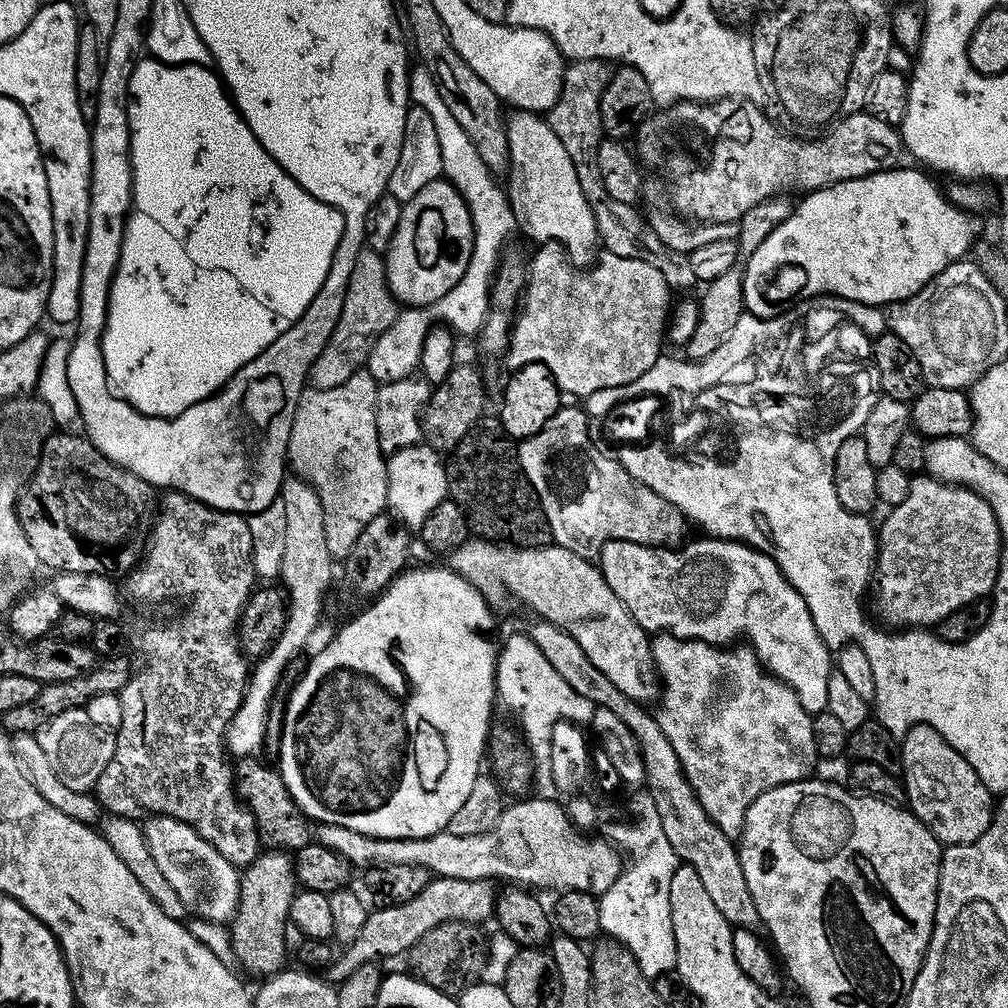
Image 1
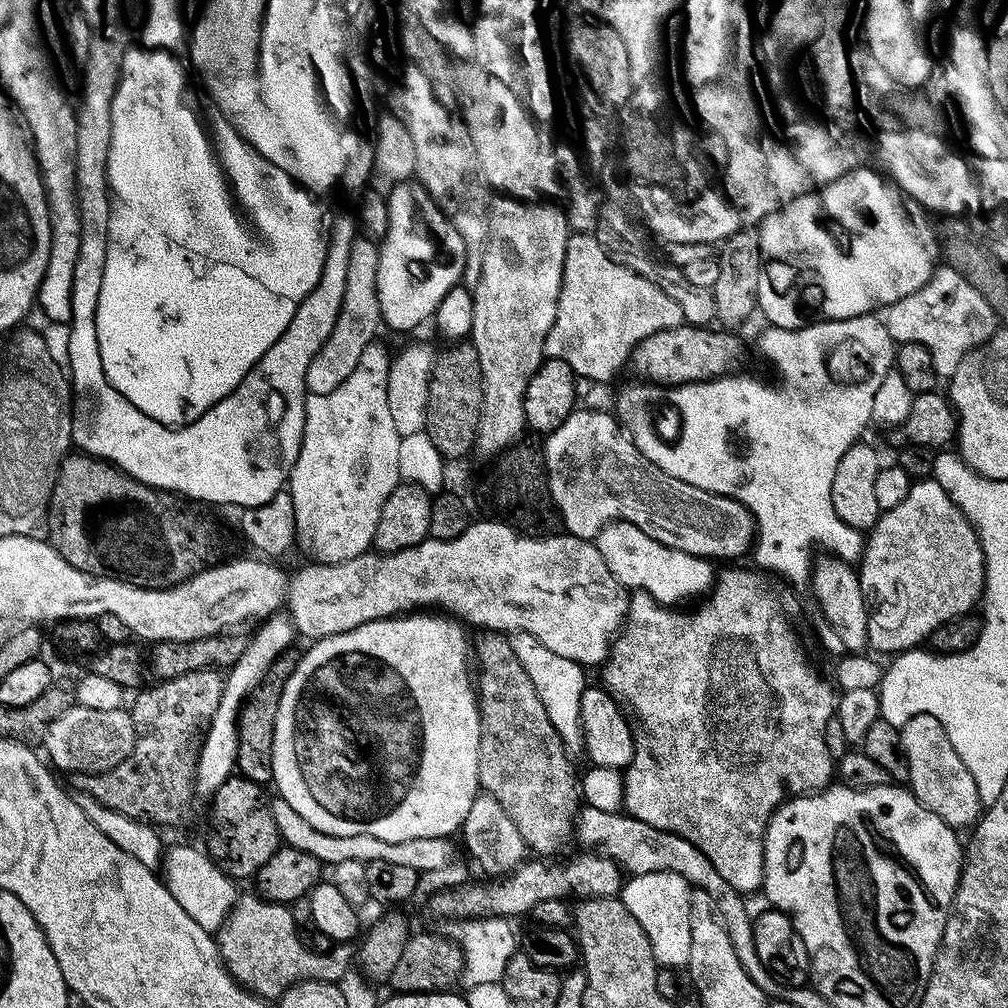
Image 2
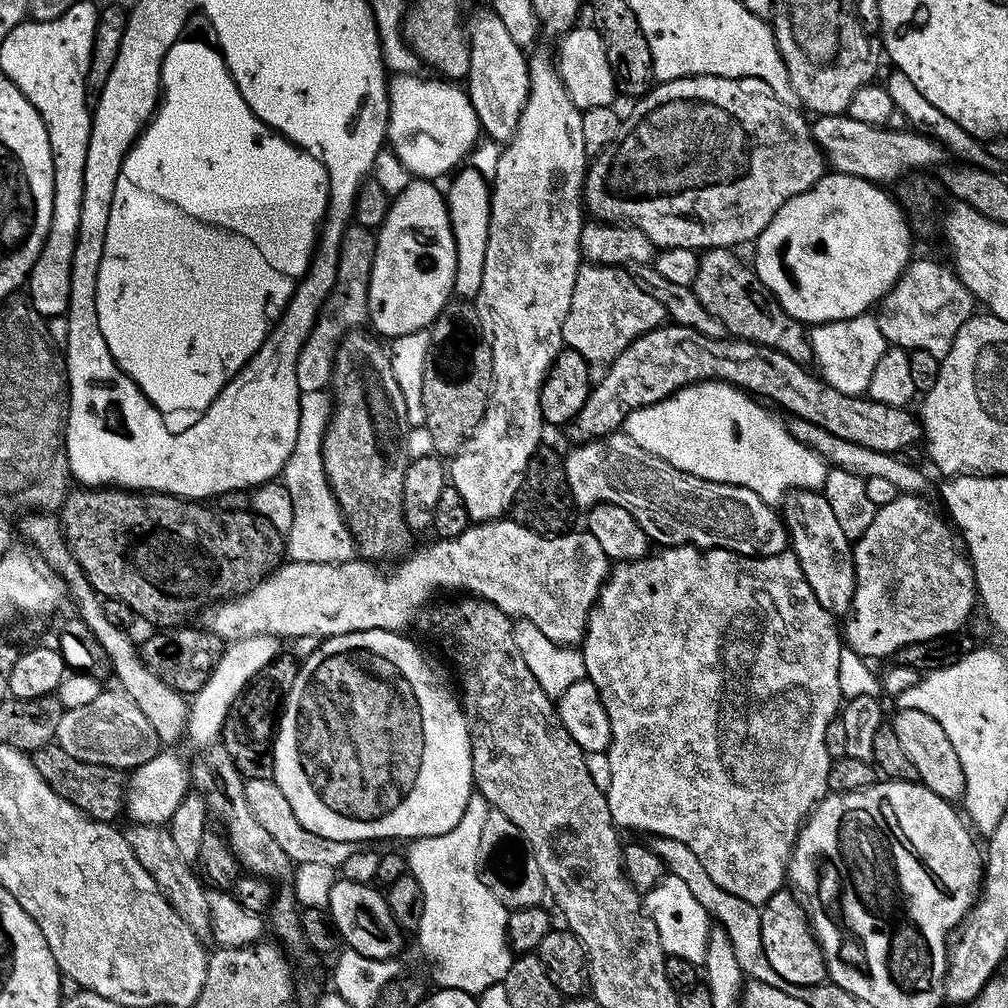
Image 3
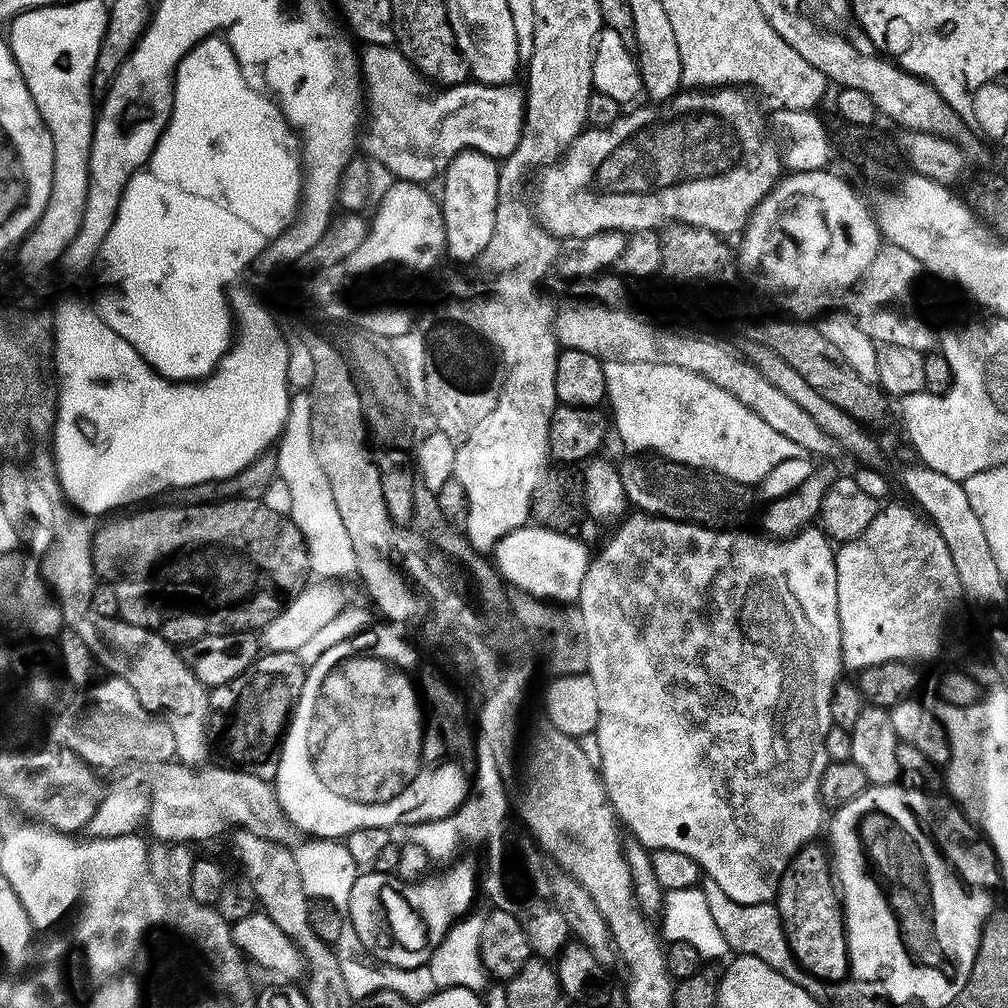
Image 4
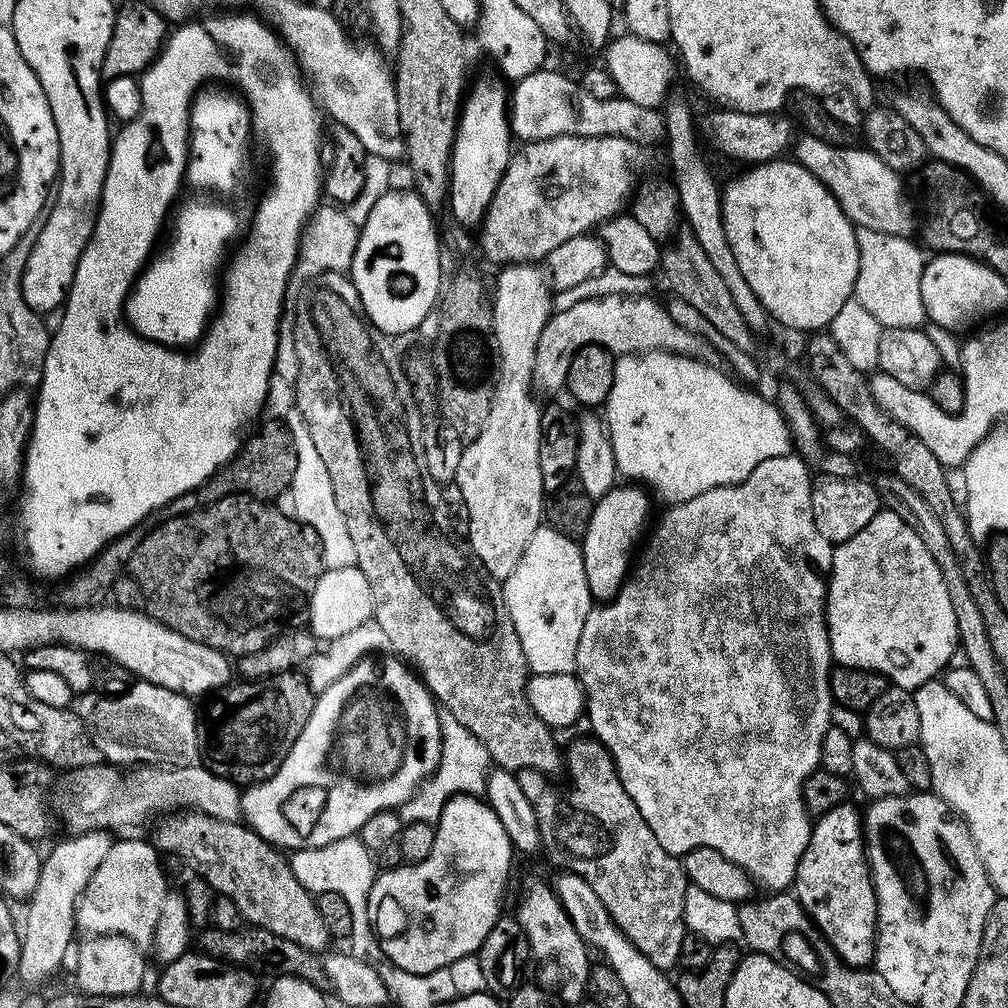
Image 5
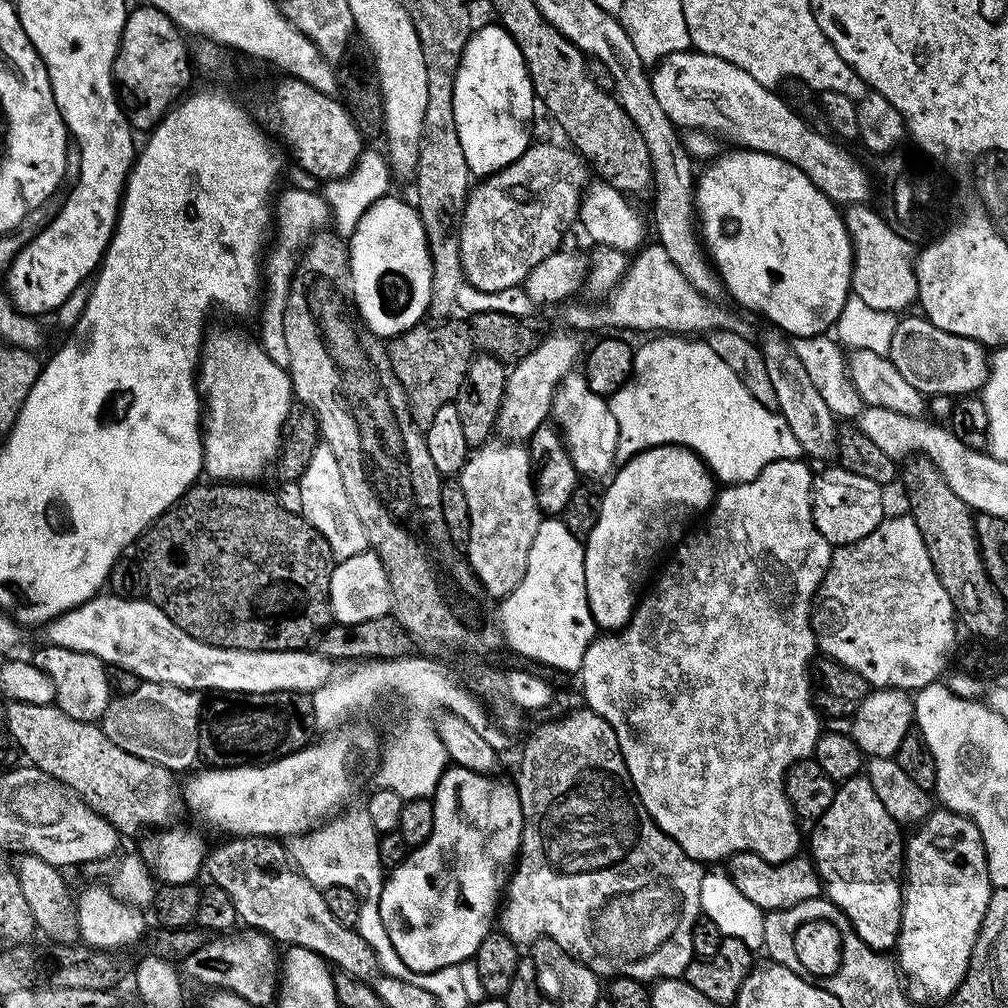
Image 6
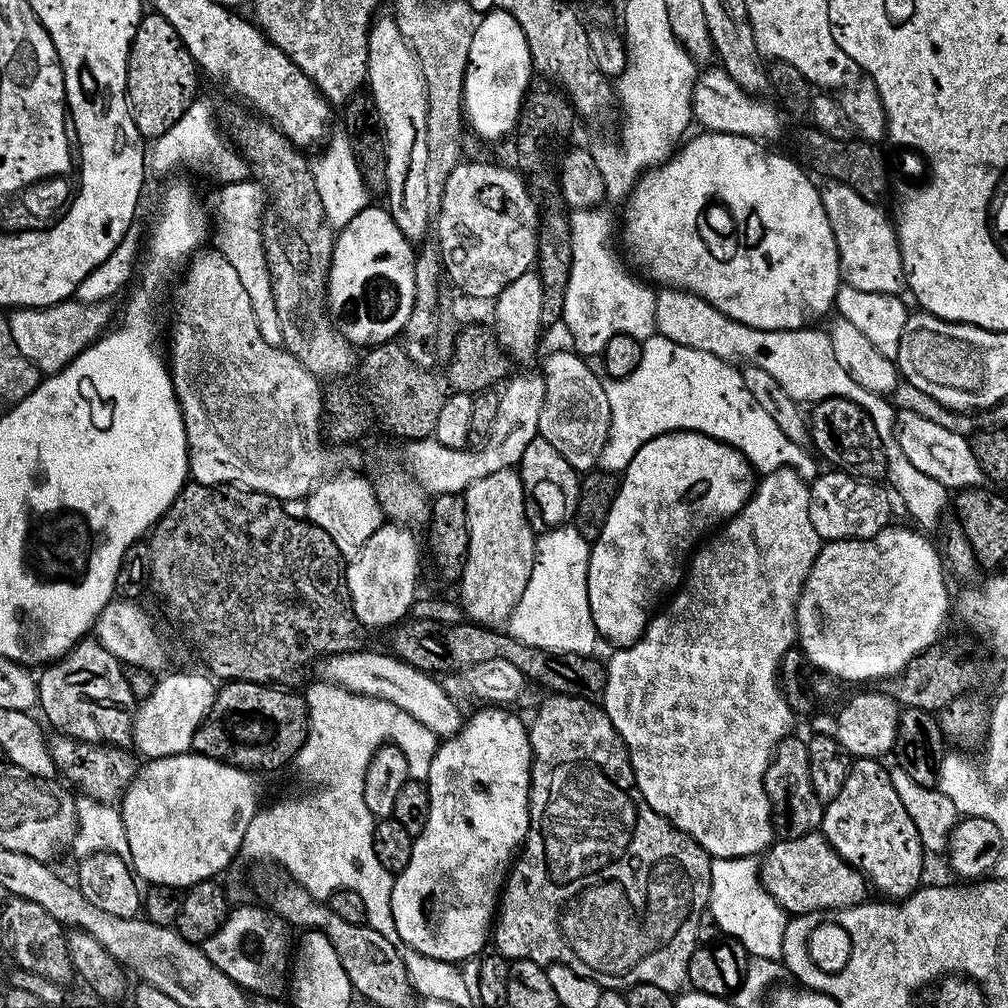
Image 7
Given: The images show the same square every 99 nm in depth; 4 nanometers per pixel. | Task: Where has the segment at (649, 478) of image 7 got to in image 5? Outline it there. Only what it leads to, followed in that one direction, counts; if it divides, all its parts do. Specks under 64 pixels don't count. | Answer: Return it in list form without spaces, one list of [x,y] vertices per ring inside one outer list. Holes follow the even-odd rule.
[[[613,486],[605,496],[595,501],[590,526],[582,541],[586,582],[597,601],[607,602],[615,598],[624,584],[634,560],[632,547],[648,520],[648,496],[640,486],[620,488]]]

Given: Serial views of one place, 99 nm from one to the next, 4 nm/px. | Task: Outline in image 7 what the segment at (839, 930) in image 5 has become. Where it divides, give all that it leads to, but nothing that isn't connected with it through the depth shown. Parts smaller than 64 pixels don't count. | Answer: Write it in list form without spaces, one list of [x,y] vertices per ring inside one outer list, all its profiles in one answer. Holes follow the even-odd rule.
[[[876,758],[853,759],[852,769],[848,771],[842,790],[838,790],[834,799],[827,801],[822,833],[837,854],[849,866],[856,868],[873,889],[876,887],[884,895],[881,897],[899,902],[921,887],[926,849],[922,838],[918,838],[918,828],[914,822],[910,822],[910,814],[906,814],[906,808],[902,802],[898,802],[898,790],[894,790],[890,782],[889,769],[879,763],[883,764]]]

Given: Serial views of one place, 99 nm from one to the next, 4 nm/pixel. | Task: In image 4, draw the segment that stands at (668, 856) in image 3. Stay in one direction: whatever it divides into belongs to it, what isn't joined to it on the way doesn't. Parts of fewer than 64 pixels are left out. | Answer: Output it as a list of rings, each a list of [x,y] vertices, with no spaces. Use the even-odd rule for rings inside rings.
[[[705,879],[702,887],[706,894],[706,902],[710,906],[710,914],[714,914],[714,922],[718,922],[718,928],[722,930],[728,947],[733,953],[757,956],[772,968],[780,968],[787,960],[790,960],[784,919],[780,917],[775,903],[743,904],[734,902],[734,898],[726,898],[726,894],[722,894],[722,886],[718,886],[718,882],[710,879]]]

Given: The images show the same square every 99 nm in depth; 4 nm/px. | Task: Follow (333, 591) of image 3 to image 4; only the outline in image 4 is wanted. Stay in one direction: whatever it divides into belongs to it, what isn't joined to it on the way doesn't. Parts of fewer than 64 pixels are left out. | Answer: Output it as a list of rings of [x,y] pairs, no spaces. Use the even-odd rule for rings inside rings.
[[[539,526],[519,528],[496,544],[494,567],[505,585],[512,587],[513,584],[525,597],[547,602],[549,605],[575,605],[580,599],[590,563],[590,551],[582,541],[576,539],[580,538]]]

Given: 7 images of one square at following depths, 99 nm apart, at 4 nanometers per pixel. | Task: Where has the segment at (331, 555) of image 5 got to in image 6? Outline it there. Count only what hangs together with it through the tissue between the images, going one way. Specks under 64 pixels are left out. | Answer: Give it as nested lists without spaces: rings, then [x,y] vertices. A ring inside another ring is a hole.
[[[323,442],[316,445],[309,460],[309,465],[298,479],[300,486],[300,515],[306,517],[317,530],[330,542],[330,550],[337,561],[354,558],[354,554],[369,551],[366,530],[358,514],[354,514],[354,506],[350,506],[350,498],[346,498],[346,486],[342,486],[342,474],[338,471],[338,462],[334,459],[334,450]]]

